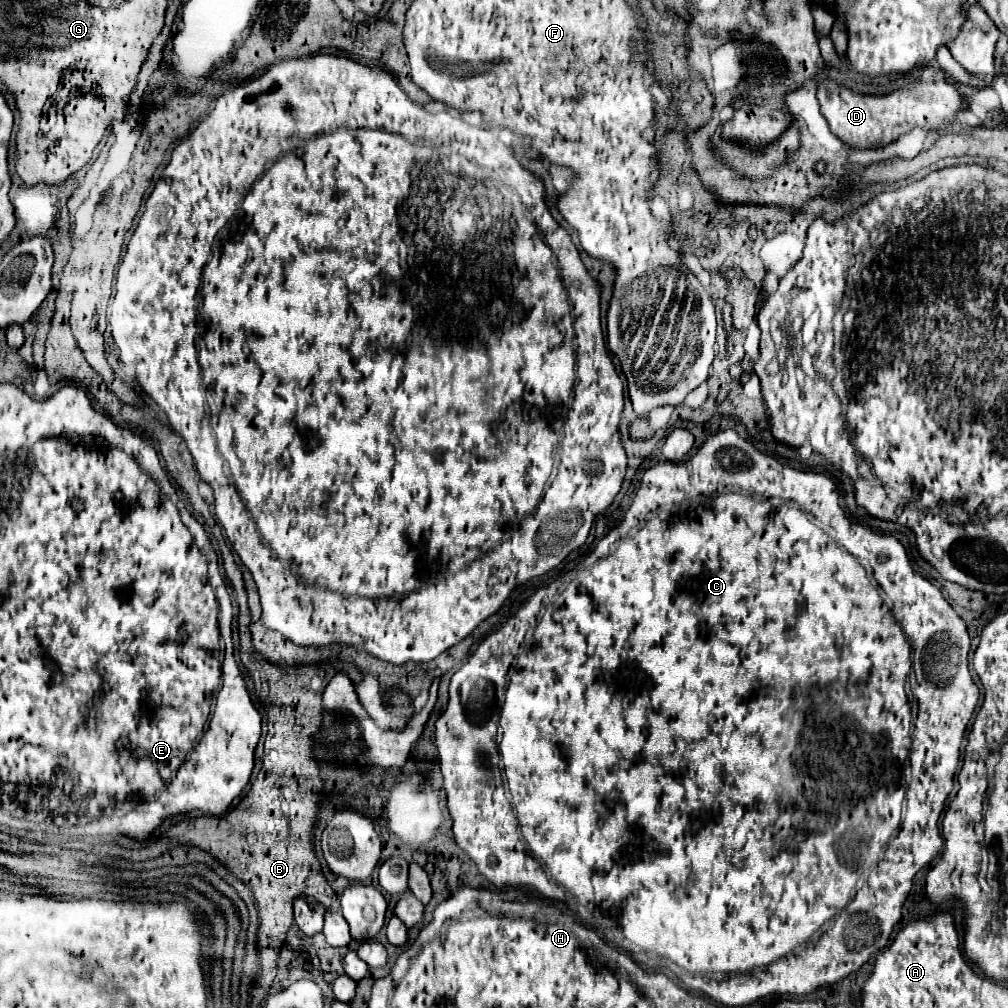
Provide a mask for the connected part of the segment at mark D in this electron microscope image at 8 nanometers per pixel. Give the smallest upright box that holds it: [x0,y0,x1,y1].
[817,78,969,150]

